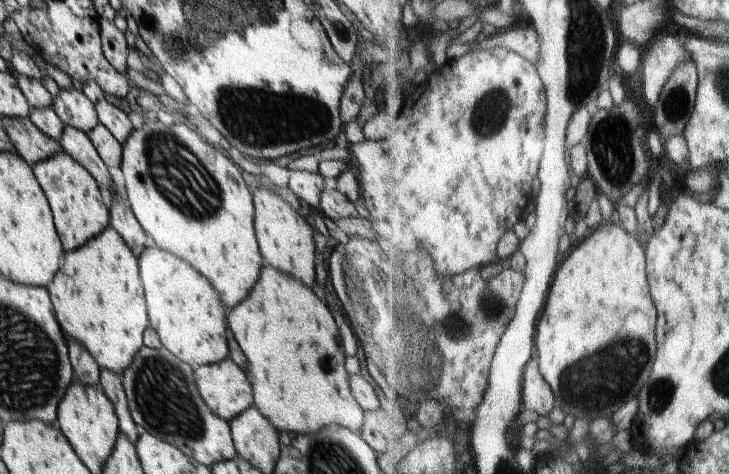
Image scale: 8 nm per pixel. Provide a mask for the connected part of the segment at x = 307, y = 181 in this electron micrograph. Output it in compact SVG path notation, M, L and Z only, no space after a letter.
M289 169L287 184L300 202L307 202L313 211L318 211L319 196L324 190L324 178L319 173Z

